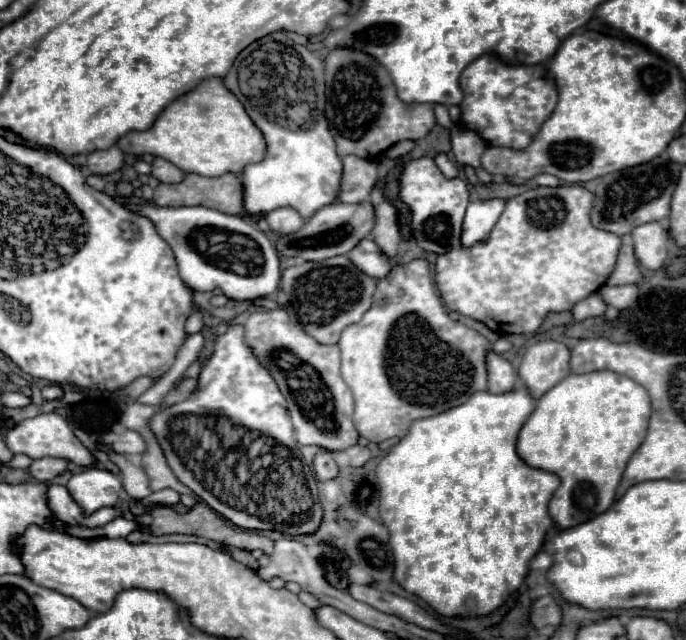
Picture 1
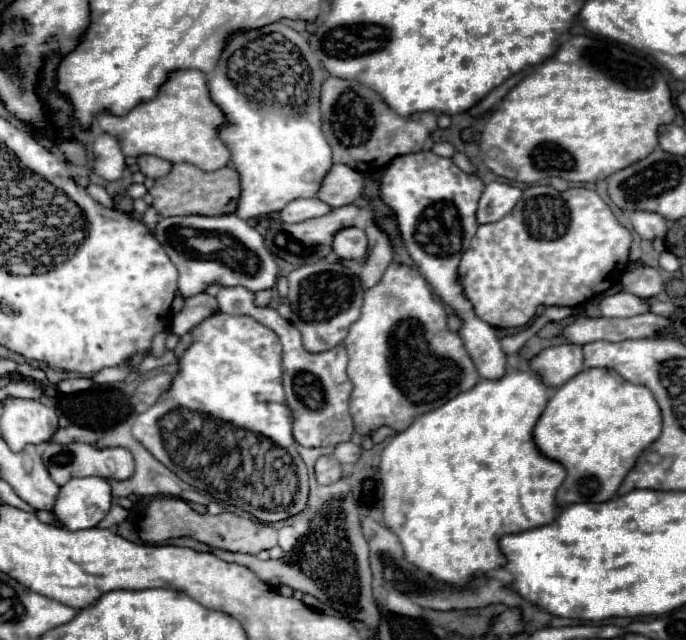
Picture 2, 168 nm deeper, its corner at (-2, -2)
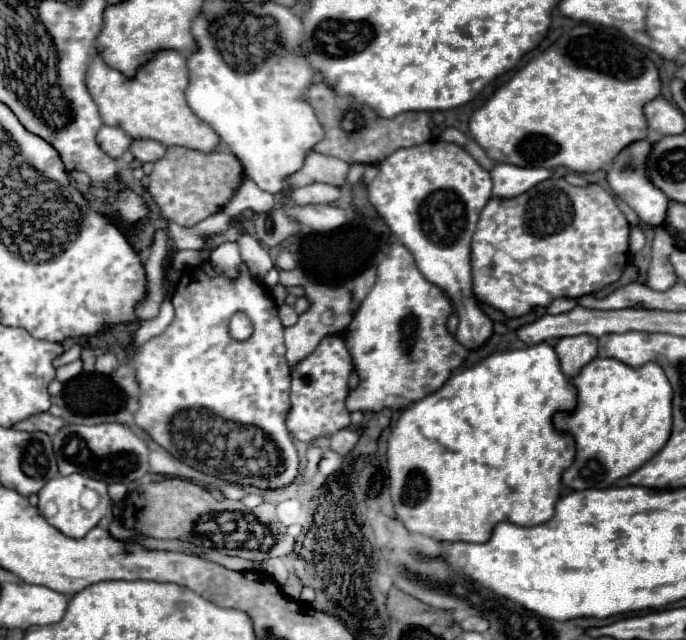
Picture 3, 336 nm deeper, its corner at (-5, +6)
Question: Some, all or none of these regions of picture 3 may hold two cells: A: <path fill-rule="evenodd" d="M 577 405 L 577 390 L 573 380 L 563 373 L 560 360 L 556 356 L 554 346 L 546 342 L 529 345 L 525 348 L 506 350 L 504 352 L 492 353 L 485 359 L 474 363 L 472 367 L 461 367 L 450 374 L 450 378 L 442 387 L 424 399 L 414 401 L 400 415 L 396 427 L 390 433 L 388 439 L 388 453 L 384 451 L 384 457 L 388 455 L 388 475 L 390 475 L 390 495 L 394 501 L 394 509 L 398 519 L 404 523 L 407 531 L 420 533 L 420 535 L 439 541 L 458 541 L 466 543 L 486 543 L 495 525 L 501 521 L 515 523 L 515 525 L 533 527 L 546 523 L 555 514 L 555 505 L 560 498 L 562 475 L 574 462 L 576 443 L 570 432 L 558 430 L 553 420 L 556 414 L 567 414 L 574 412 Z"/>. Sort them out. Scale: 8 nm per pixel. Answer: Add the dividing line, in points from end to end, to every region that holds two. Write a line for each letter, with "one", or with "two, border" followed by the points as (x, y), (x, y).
A: one

